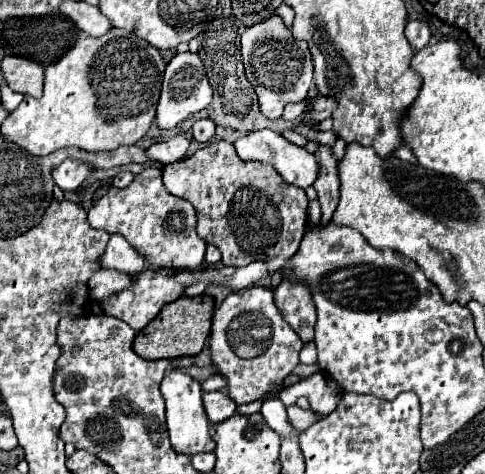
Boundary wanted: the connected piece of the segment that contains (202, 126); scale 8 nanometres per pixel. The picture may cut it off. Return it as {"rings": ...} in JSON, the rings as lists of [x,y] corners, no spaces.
{"rings":[[[199,119],[193,123],[193,139],[195,141],[201,141],[201,143],[207,143],[213,139],[213,133],[215,133],[215,123],[211,119]]]}

